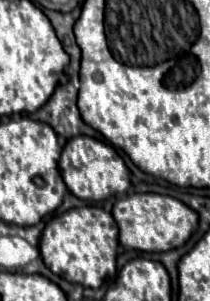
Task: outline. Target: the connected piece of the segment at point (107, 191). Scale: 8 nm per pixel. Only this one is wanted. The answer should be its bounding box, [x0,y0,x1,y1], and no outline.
[58,135,130,201]

